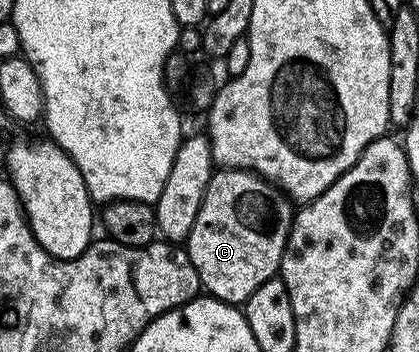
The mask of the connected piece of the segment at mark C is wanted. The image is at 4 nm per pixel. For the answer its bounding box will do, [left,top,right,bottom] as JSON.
[184,169,295,304]

